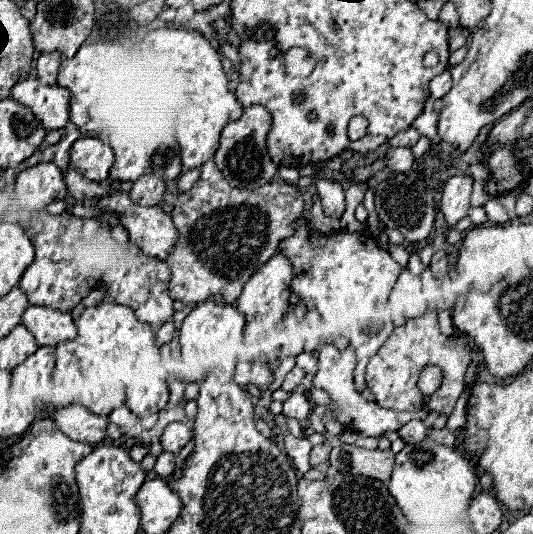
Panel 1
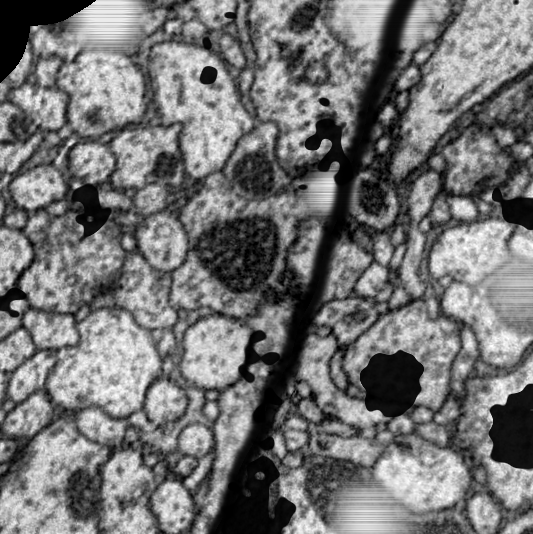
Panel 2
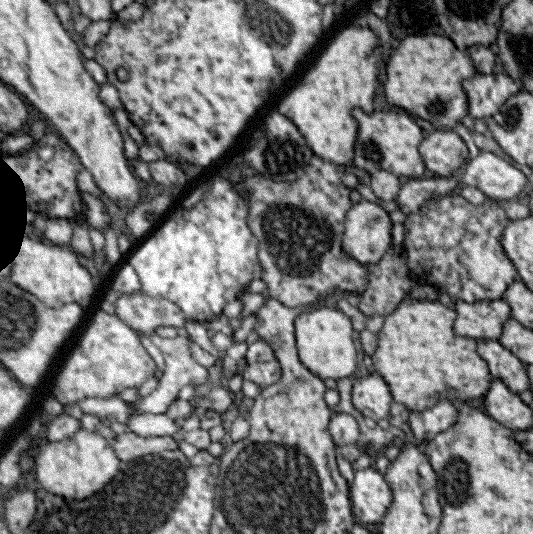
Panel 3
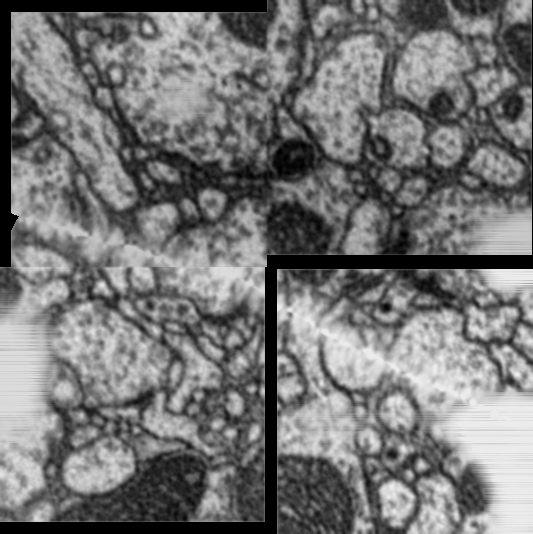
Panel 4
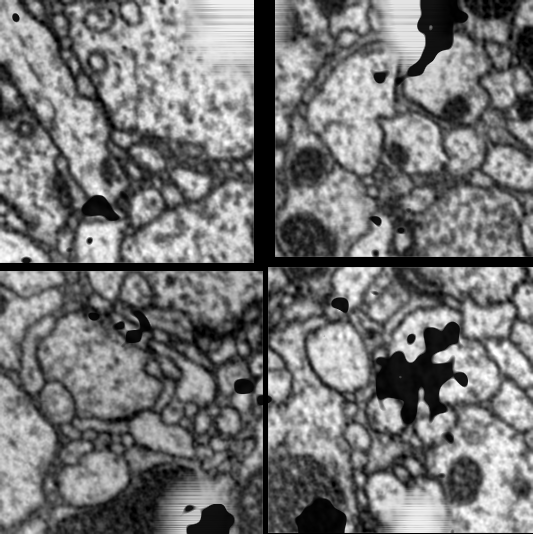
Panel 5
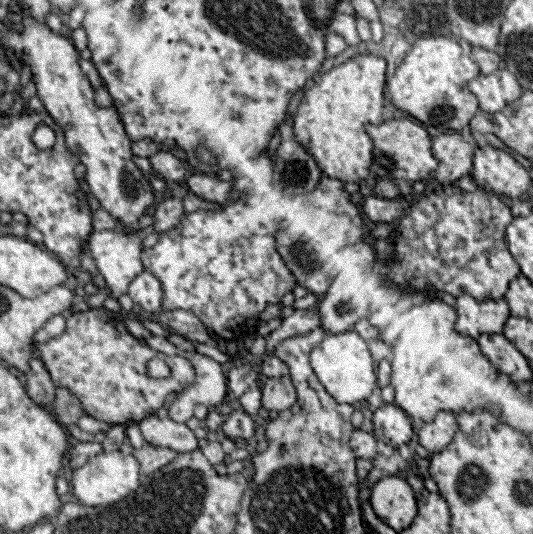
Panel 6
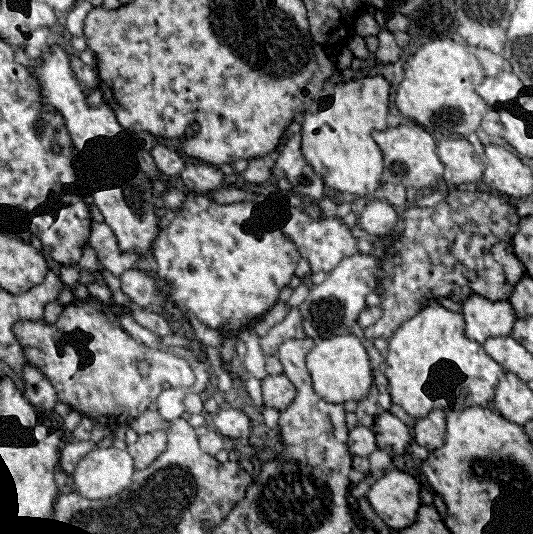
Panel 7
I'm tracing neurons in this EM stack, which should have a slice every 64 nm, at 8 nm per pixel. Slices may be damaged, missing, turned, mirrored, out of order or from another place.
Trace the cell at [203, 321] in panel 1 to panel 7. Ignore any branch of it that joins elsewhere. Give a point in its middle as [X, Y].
[341, 369]

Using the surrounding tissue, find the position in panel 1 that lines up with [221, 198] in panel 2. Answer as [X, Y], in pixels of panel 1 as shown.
[212, 190]

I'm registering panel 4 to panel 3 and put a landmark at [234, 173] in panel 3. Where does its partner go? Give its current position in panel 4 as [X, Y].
[256, 195]

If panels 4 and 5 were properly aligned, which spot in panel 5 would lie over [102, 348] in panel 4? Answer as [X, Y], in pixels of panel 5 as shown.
[95, 362]

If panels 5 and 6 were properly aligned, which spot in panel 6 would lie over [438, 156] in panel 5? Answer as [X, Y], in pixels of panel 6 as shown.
[425, 161]

